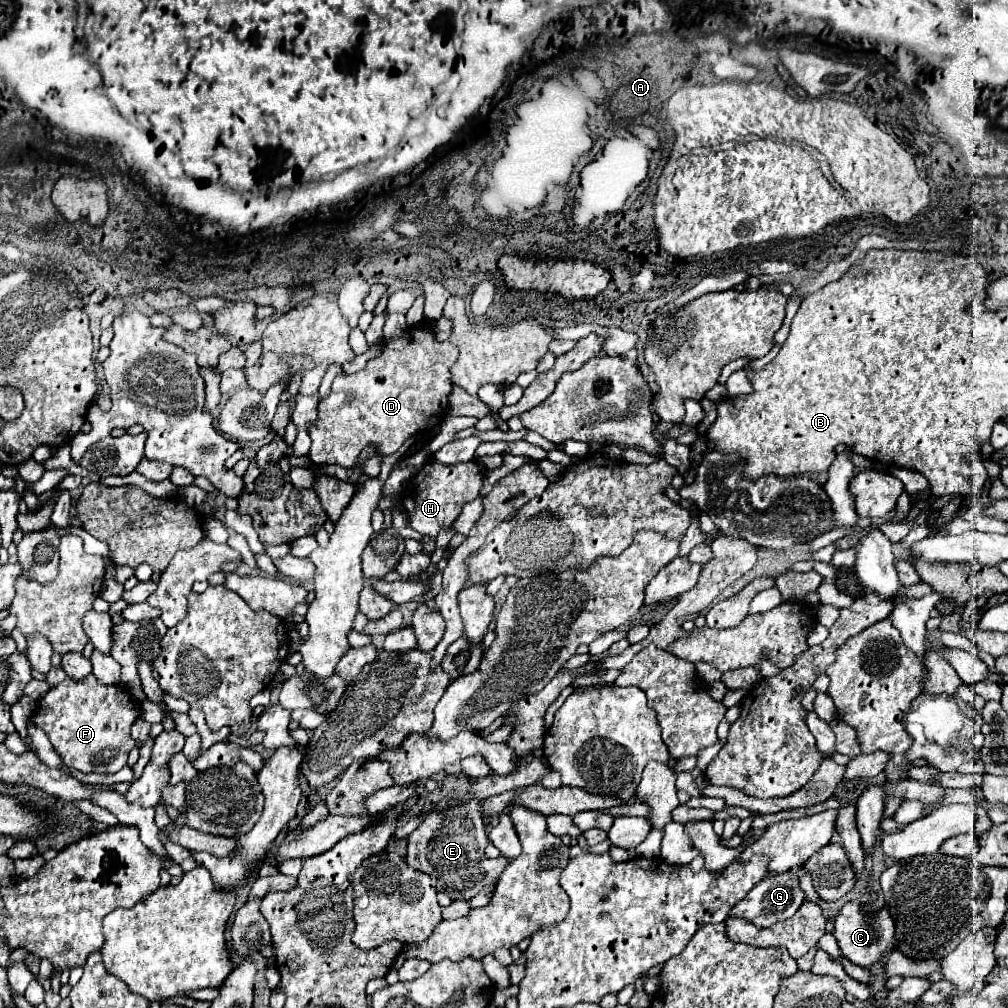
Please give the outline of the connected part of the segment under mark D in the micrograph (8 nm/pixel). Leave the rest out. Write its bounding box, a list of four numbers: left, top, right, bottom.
[310,329,458,467]

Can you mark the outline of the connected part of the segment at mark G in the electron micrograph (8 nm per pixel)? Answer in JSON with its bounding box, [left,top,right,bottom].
[732,871,806,927]

